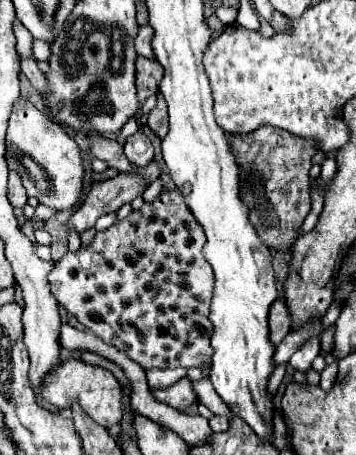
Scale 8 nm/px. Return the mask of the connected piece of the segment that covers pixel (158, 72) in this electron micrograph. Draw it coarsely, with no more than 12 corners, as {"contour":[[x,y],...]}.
{"contour":[[137,57],[135,81],[139,101],[157,93],[163,67]]}

